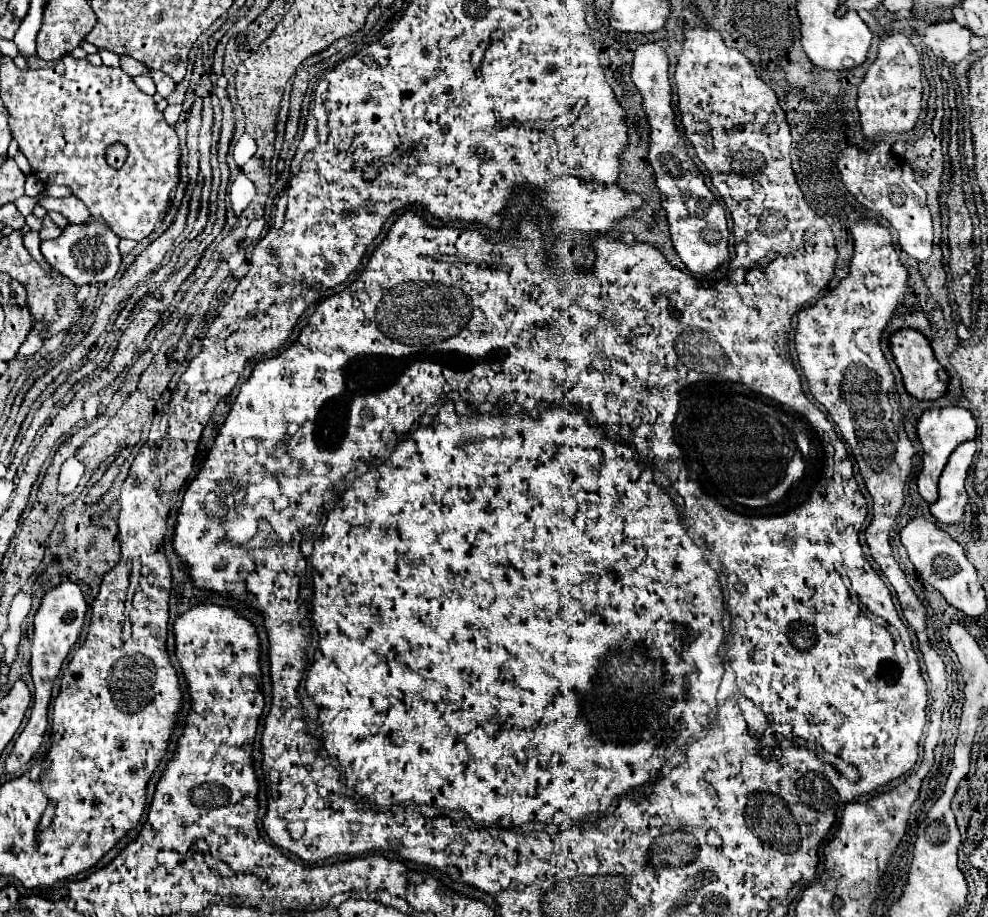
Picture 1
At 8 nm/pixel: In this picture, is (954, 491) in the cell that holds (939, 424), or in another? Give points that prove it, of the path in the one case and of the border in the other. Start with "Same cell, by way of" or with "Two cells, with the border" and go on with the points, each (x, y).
Two cells, with the border (930, 504), (938, 500), (938, 483), (950, 455), (960, 445), (974, 440)

